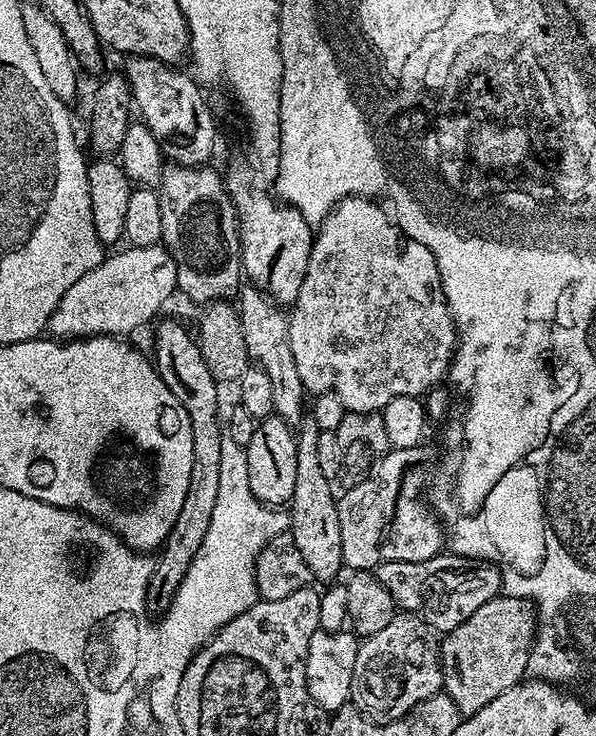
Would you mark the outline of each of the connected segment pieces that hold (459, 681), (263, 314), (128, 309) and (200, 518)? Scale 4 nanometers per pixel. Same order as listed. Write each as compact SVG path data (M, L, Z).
M495 596L486 606L478 606L466 622L454 630L443 633L439 641L440 669L444 675L443 691L458 706L464 716L473 716L482 706L494 702L498 694L510 690L525 679L528 670L528 651L532 649L532 637L536 635L536 609L531 600L519 600L516 596Z
M244 286L238 292L238 311L242 334L246 338L246 350L253 365L266 370L274 389L274 413L286 423L296 426L306 416L306 393L302 378L298 378L298 366L294 366L294 350L290 350L288 316L285 309L260 291L259 288Z
M163 243L145 248L125 247L125 252L105 255L94 270L82 274L53 310L47 320L53 337L61 341L82 340L89 336L127 337L127 332L148 324L171 298L176 287L176 263Z
M168 320L156 332L156 371L162 382L170 386L170 394L182 402L190 414L194 434L194 470L190 474L190 490L186 490L186 502L182 502L182 514L170 530L154 560L152 576L148 580L149 609L166 610L172 605L178 586L186 578L198 546L210 528L210 518L218 500L218 474L222 470L222 412L220 416L220 392L218 382L210 374L200 353L200 345L176 320Z

